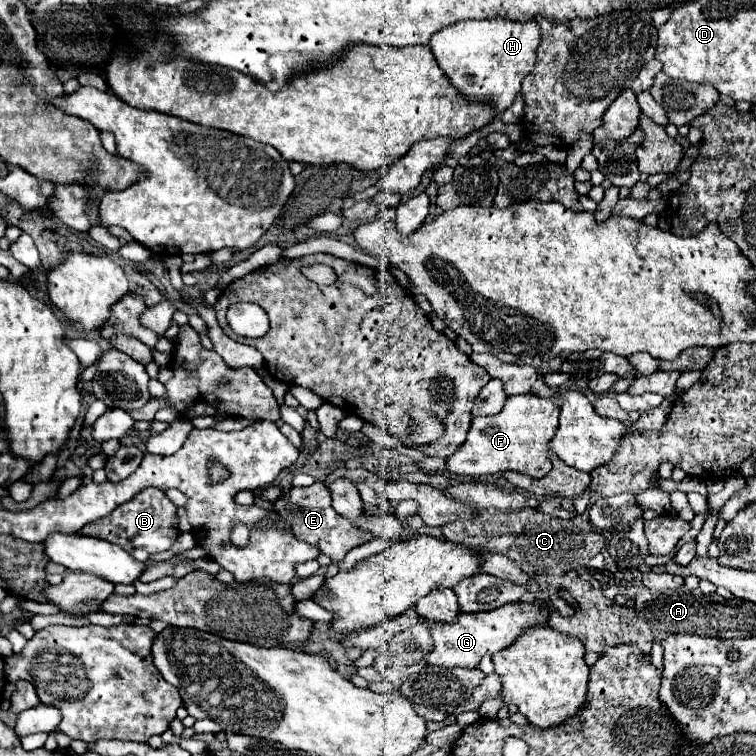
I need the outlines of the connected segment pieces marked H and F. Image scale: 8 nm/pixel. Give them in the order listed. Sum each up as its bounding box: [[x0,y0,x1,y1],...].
[[430,21,542,115],[448,395,560,477]]

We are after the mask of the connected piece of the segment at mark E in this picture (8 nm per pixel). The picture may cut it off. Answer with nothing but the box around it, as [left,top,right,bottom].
[274,481,374,563]

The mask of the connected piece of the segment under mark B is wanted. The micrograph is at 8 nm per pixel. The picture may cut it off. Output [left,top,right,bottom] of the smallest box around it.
[80,487,179,561]

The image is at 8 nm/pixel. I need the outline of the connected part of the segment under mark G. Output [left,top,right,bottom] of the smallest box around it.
[426,603,548,669]

